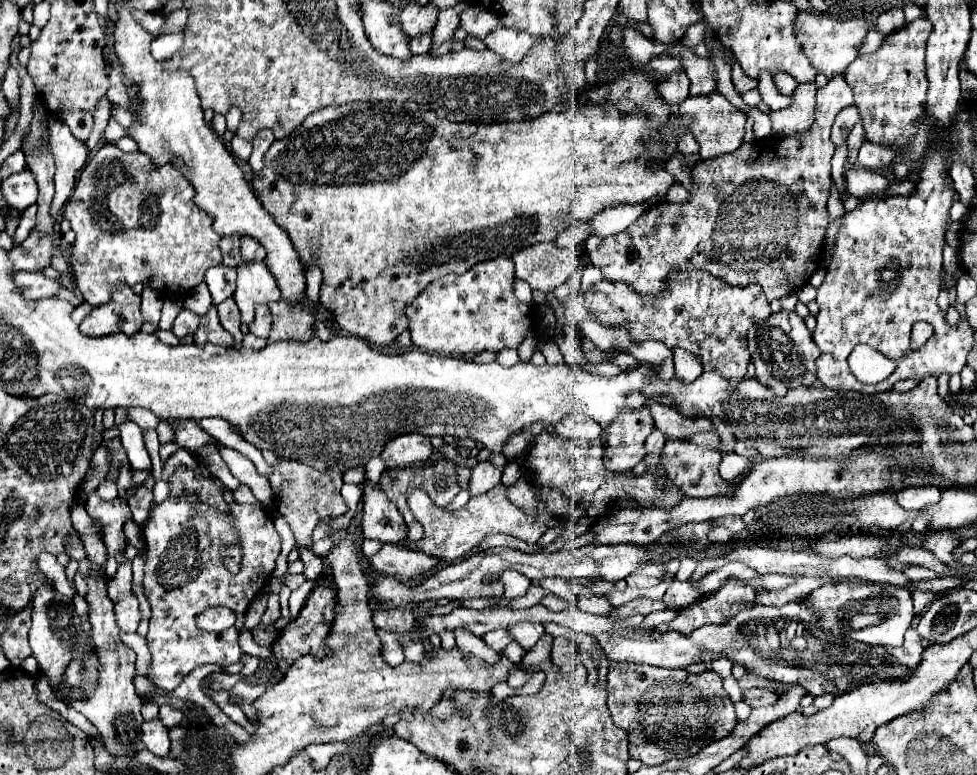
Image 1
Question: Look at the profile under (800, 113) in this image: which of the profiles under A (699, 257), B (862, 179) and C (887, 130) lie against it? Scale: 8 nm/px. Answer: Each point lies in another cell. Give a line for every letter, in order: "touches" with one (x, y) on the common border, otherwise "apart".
A: touches (807, 127)
B: apart
C: apart

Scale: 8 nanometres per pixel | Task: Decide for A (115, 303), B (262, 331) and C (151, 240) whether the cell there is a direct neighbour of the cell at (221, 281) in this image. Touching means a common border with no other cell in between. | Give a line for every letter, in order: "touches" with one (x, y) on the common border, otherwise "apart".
A: apart
B: apart
C: touches (208, 268)

